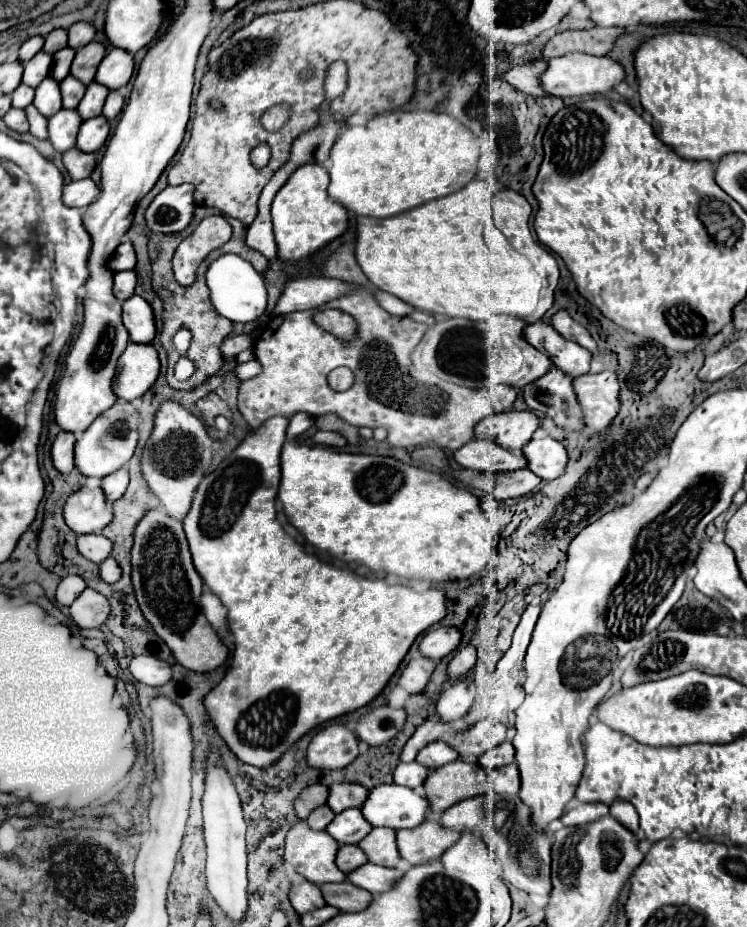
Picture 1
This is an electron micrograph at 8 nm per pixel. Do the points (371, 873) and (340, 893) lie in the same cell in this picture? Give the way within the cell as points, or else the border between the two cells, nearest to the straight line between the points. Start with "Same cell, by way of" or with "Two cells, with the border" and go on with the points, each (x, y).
Two cells, with the border (347, 879), (352, 884), (355, 884), (356, 886), (359, 886), (360, 888), (363, 888), (364, 890), (371, 892), (373, 895)

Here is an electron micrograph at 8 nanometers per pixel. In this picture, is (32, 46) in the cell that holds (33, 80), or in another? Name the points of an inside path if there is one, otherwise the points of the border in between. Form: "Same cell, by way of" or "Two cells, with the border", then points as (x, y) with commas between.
Two cells, with the border (23, 63), (27, 62), (28, 60), (31, 60), (34, 56), (36, 56), (36, 54), (38, 54), (38, 52), (42, 51)

